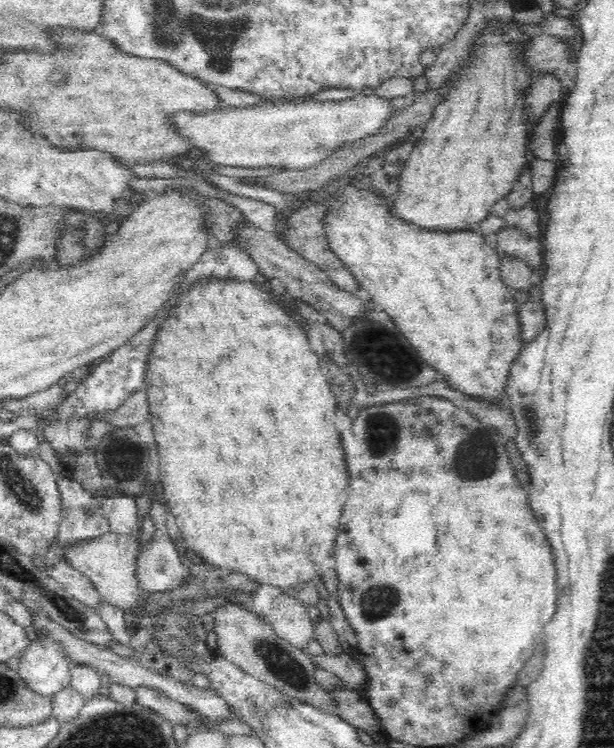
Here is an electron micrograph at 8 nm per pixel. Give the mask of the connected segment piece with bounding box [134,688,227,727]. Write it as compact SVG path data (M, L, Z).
M138 688L138 690L134 691L136 691L138 702L142 706L148 707L173 725L180 724L186 727L186 724L192 724L192 722L204 724L204 722L210 721L212 725L216 726L218 722L222 724L222 722L227 721L226 719L209 720L208 716L198 713L192 707L170 700L170 698L164 696L161 692L152 690L151 688Z

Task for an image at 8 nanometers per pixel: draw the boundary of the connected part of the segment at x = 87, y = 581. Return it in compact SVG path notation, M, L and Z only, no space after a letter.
M61 560L54 564L54 568L50 568L49 576L58 581L66 592L80 602L96 609L100 608L103 598L92 579L78 567L74 567L69 560Z

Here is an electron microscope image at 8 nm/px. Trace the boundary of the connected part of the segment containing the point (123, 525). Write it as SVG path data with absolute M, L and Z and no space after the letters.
M104 493L93 496L102 514L109 520L109 530L118 533L138 533L137 504L133 496L112 496Z

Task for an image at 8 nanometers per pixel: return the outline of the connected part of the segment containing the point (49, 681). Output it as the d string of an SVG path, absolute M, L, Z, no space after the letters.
M38 630L38 639L30 641L30 648L21 658L17 673L23 680L25 687L38 696L53 697L58 691L71 686L71 669L68 658L59 644L48 640Z

